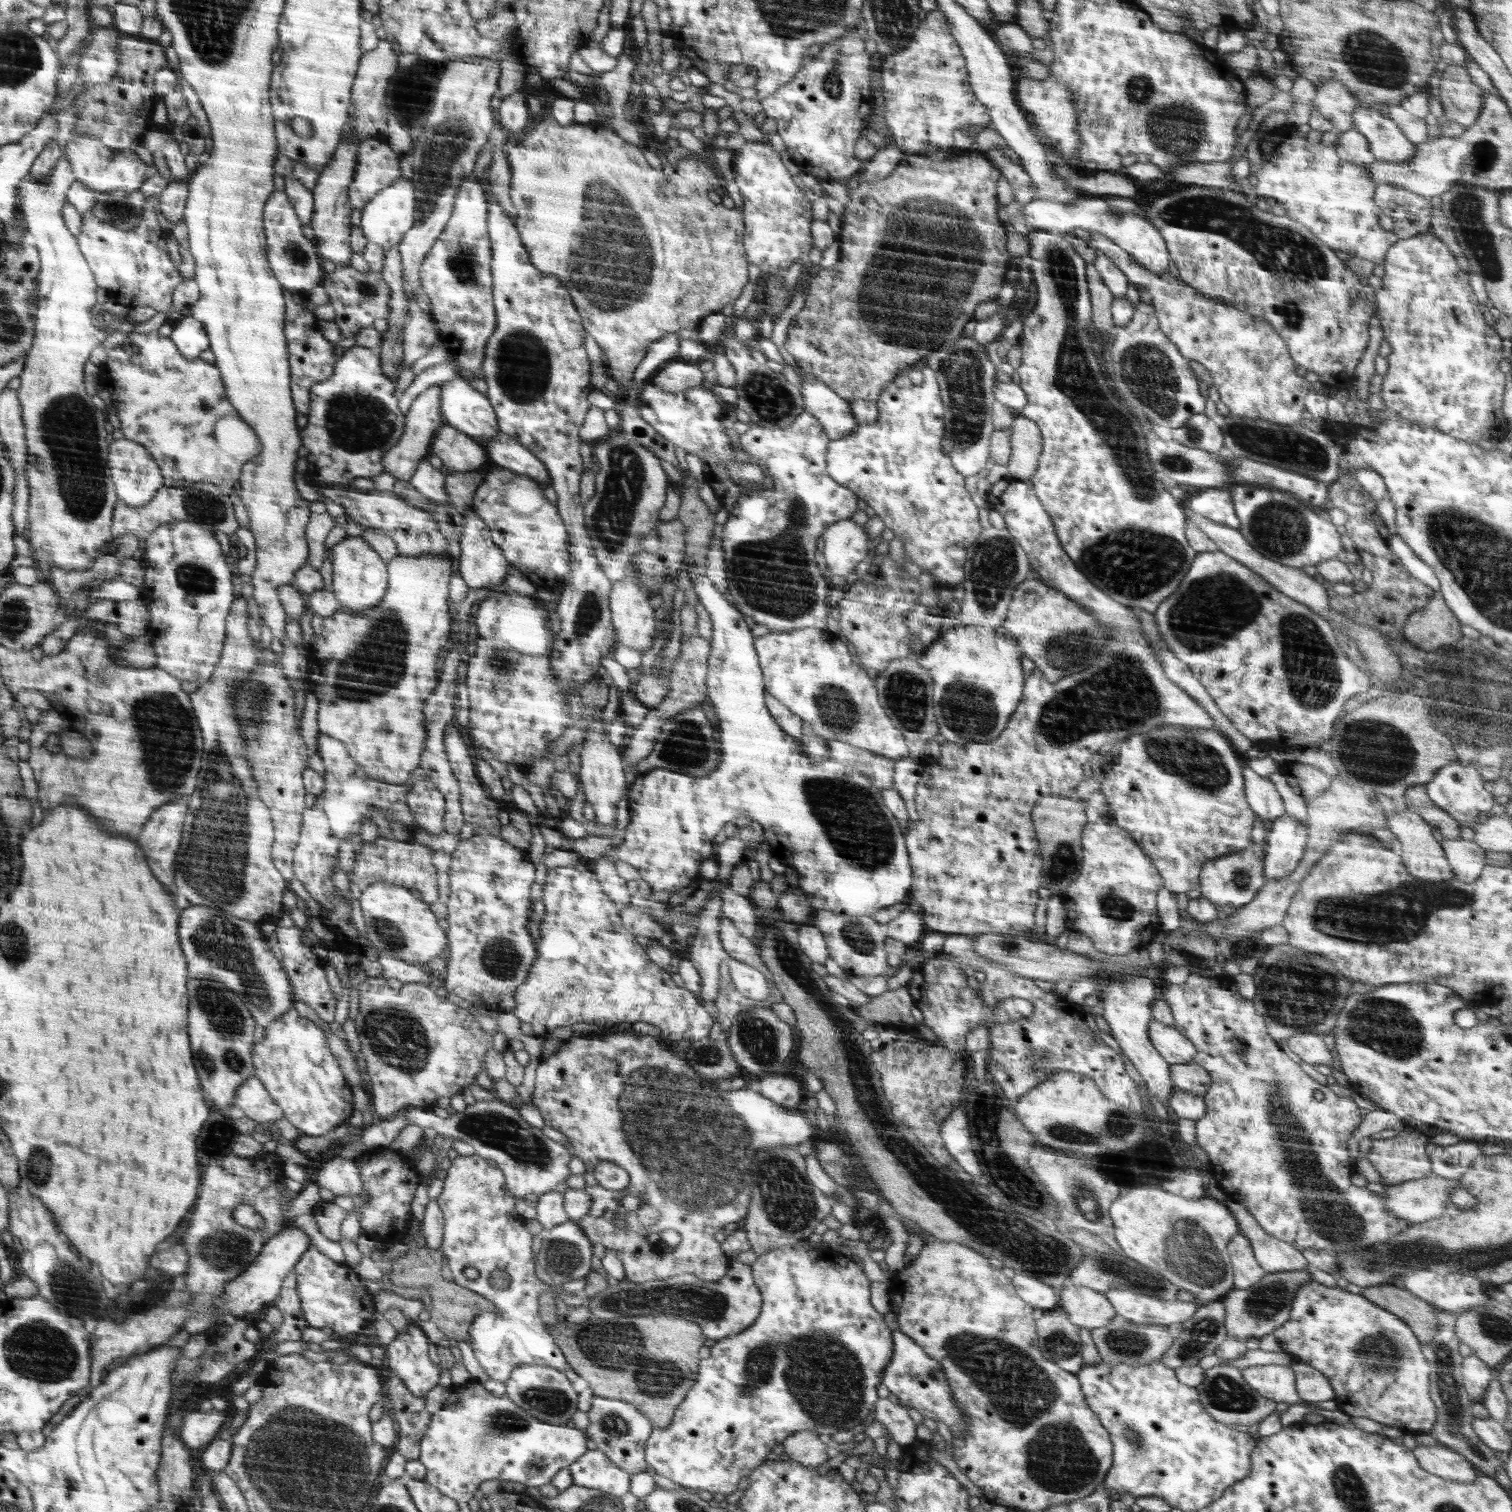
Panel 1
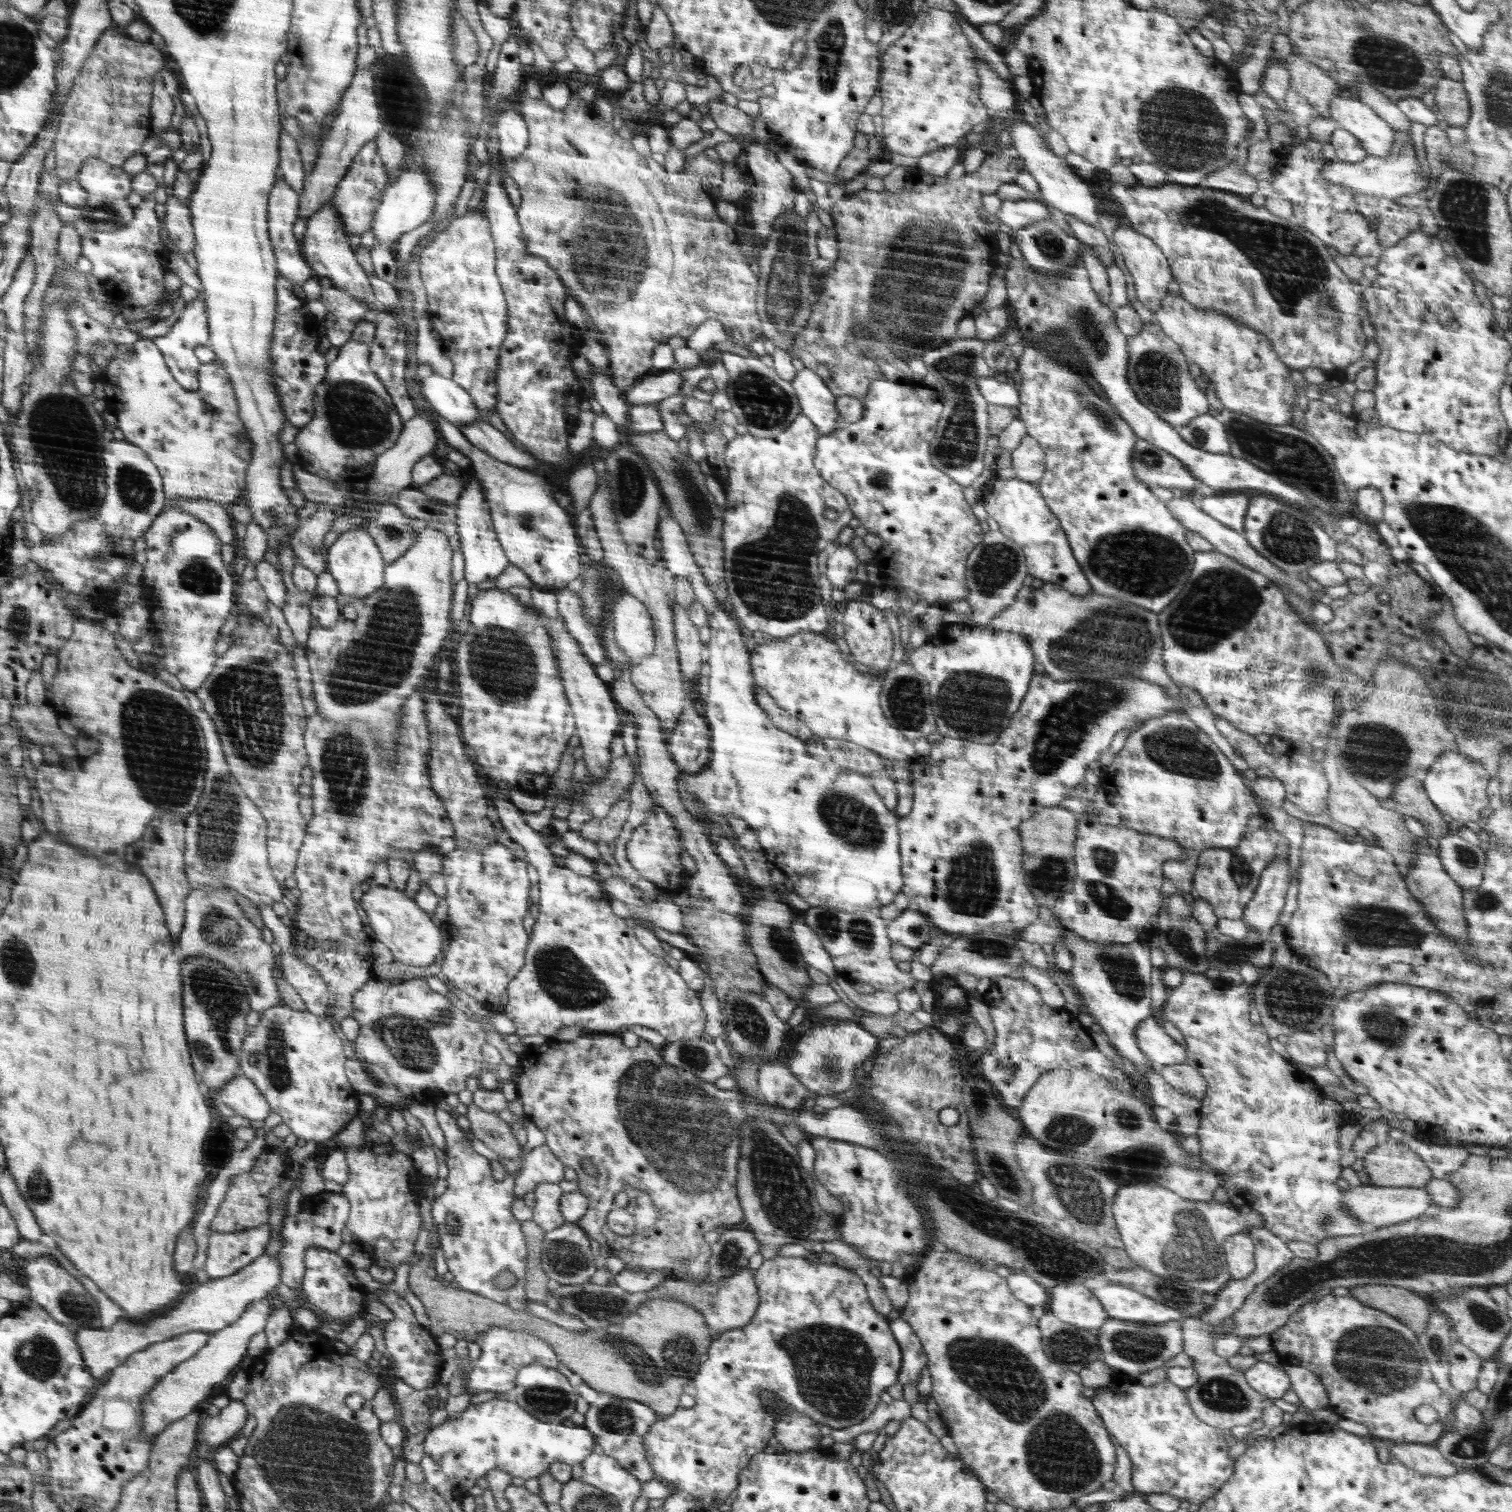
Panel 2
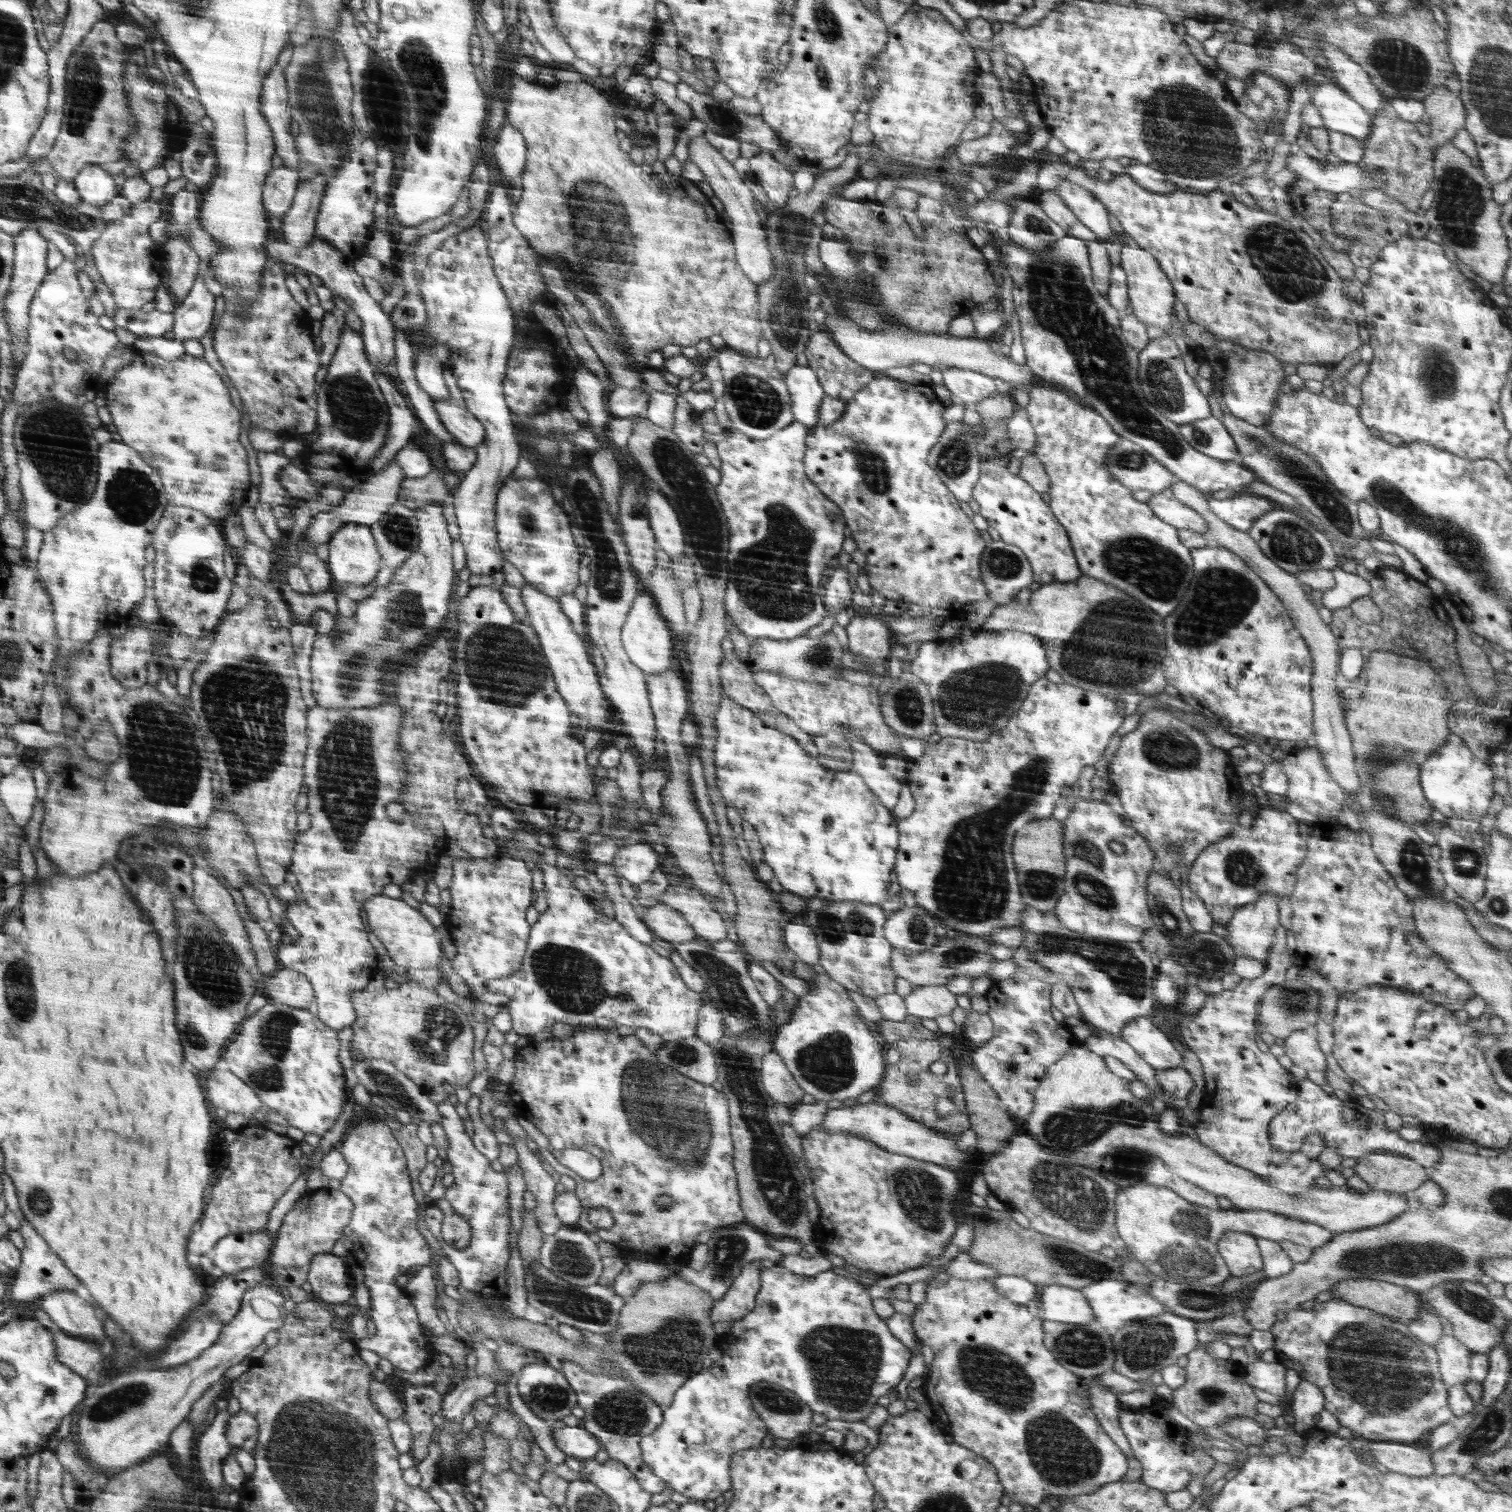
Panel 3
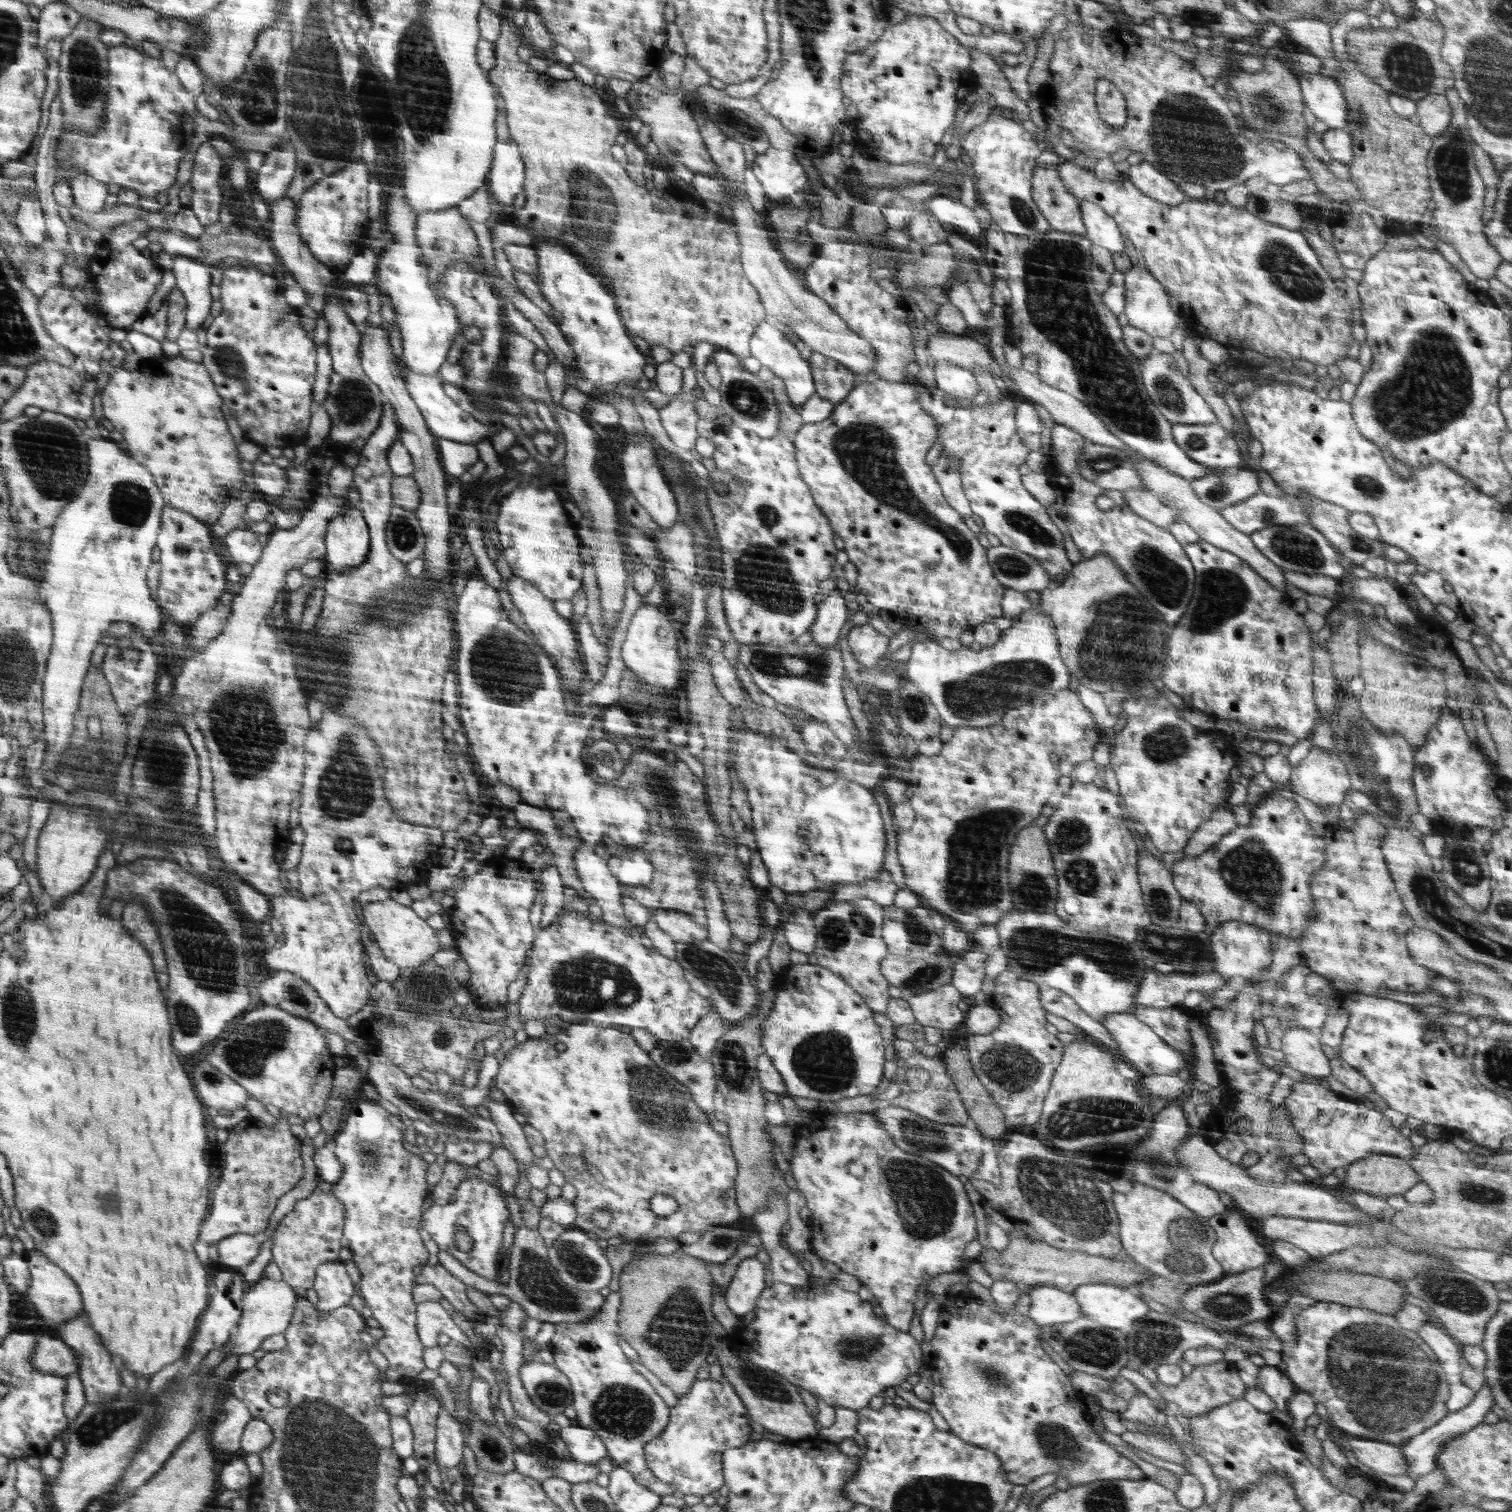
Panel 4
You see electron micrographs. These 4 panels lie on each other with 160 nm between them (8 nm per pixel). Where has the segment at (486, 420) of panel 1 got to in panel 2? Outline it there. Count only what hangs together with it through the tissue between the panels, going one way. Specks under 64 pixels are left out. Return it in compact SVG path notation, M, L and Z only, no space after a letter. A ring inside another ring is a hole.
M434 373L422 379L421 384L422 395L432 405L433 410L443 419L455 424L456 428L482 421L483 414L472 401L472 396L454 379L443 378Z

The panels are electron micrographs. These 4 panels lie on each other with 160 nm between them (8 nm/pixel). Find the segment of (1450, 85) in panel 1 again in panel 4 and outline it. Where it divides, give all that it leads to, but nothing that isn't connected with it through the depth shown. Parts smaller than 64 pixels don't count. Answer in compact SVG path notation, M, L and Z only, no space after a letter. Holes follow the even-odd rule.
M1429 94L1417 102L1416 116L1430 137L1442 134L1451 123L1452 109L1444 94Z

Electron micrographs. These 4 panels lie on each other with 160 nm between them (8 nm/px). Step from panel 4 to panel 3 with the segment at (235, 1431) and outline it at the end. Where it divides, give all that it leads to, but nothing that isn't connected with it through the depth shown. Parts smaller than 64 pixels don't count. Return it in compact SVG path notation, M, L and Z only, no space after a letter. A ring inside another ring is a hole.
M230 1396L227 1401L228 1407L217 1412L208 1428L201 1431L198 1450L194 1452L201 1473L214 1490L218 1490L224 1484L222 1482L223 1462L235 1450L228 1442L226 1435L228 1421L242 1410L234 1397Z

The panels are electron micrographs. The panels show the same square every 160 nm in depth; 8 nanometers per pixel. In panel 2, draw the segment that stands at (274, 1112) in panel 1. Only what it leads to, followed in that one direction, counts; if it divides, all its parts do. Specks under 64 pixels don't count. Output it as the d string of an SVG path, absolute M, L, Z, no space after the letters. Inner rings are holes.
M239 1074L214 1095L216 1104L226 1104L248 1120L265 1120L271 1105L251 1079Z

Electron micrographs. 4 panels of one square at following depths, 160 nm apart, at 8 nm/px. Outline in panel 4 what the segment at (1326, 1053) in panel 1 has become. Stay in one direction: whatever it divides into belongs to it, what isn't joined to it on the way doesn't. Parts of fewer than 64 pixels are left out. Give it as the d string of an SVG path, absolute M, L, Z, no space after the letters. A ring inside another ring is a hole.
M1290 1027L1283 1029L1281 1050L1284 1053L1281 1067L1296 1076L1311 1075L1314 1077L1326 1078L1331 1074L1331 1066L1328 1057L1322 1051L1322 1043L1319 1041L1317 1033L1310 1032L1302 1027Z

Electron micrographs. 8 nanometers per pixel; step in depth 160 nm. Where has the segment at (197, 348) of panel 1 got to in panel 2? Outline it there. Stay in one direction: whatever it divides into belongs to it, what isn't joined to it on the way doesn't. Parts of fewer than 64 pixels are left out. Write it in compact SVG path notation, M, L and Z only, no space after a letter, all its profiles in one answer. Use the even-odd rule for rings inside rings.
M199 294L195 299L185 304L179 319L166 335L153 338L153 343L162 353L164 361L166 361L168 368L171 370L171 374L175 379L180 378L178 382L188 391L196 391L198 389L198 372L202 366L199 358L195 355L194 348L198 345L208 344L209 337L210 327L208 326L205 298L202 294Z

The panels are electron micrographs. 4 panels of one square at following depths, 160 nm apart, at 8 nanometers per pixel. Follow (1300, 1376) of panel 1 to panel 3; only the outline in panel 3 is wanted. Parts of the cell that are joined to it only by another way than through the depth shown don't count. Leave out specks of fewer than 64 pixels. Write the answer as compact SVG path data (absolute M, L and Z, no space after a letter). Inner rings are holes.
M1301 1380L1292 1398L1292 1412L1295 1422L1292 1427L1298 1434L1306 1434L1314 1429L1314 1416L1324 1410L1324 1396L1320 1387Z

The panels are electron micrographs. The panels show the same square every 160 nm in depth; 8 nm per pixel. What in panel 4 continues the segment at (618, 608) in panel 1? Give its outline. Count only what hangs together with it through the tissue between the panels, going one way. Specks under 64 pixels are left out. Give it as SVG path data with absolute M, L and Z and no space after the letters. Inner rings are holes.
M646 604L636 610L630 624L626 639L622 644L622 660L627 668L649 685L662 687L674 692L680 680L680 658L676 652L676 632L670 630L668 615L662 614L656 605ZM658 632L664 632L664 638Z

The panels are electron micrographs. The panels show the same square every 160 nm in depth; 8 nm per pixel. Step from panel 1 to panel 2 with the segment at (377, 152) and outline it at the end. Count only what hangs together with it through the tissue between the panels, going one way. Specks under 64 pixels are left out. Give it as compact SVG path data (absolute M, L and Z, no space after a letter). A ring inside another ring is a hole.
M370 141L361 146L359 153L353 158L348 167L347 174L337 184L336 192L331 200L335 203L335 209L340 211L348 235L362 236L367 230L371 230L371 222L375 218L375 212L379 208L383 193L388 183L388 171L377 153L375 141Z

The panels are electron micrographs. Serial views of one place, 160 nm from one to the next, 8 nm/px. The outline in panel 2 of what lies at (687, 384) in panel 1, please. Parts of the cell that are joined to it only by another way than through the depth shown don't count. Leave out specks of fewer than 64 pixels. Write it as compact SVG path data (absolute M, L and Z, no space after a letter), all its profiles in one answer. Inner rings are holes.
M672 368L664 370L656 376L644 376L640 381L632 386L631 389L625 390L625 398L628 406L658 404L664 401L668 396L681 394L686 388L684 380L680 375L680 370Z

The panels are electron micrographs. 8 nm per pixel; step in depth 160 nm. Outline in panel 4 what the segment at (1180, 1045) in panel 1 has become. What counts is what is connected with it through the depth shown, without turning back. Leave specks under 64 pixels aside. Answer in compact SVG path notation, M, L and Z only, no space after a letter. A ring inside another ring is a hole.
M1132 1012L1112 1013L1101 1020L1101 1025L1117 1042L1121 1058L1138 1070L1141 1076L1175 1074L1185 1068L1183 1053L1168 1046L1147 1024L1140 1022Z

